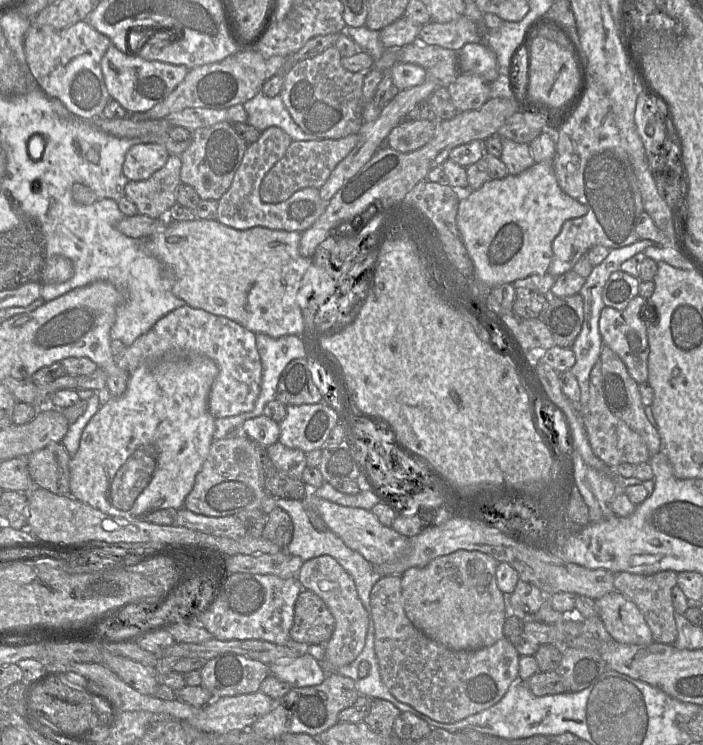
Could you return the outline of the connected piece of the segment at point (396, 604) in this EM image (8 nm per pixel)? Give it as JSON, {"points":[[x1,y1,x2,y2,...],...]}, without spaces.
{"points":[[401,575,381,577,371,590,370,603,383,683,397,700,431,719,451,724,488,709,519,680,520,655,506,638,481,649,455,651,417,629,403,607]]}

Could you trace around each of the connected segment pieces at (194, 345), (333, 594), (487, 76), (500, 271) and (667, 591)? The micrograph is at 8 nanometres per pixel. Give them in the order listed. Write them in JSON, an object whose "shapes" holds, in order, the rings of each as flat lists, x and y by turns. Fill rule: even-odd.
{"shapes":[[[189,305,179,307,160,318,150,330,114,355,114,361,130,375,141,365,153,366,195,357,208,357,219,367,209,395,209,411,215,419,253,410,260,394,263,373,256,335,226,317]],[[321,555,305,561,297,574,297,579,303,589,314,592,325,602,335,619,335,628,325,644,325,657,321,664,327,674,337,672,338,668,350,664,362,652,369,627,368,613,358,596,354,580,329,555]],[[467,43,457,54,460,73,476,74,488,83,497,79,497,59,485,43]],[[553,162,534,163,518,175,491,180,477,190,461,193,456,223,459,235,473,261,475,274,488,287,513,283,533,274,543,275,553,259,552,243,568,219,580,218,587,207,566,194,557,181]],[[665,570,652,575,638,575,628,572,614,573,614,588,636,604,652,634,653,642,672,645,677,637,675,609,672,603,672,589,677,585,677,574]]]}

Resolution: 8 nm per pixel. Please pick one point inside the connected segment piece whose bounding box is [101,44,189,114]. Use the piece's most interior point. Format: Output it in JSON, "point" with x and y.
{"point":[138,84]}

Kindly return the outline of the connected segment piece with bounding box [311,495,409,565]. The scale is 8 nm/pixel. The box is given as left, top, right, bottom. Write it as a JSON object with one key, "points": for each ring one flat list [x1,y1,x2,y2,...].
{"points":[[314,495,311,497,311,506,321,516,329,530,372,565,392,561,408,552,409,538,394,531,392,527,382,525,370,510,342,506]]}

